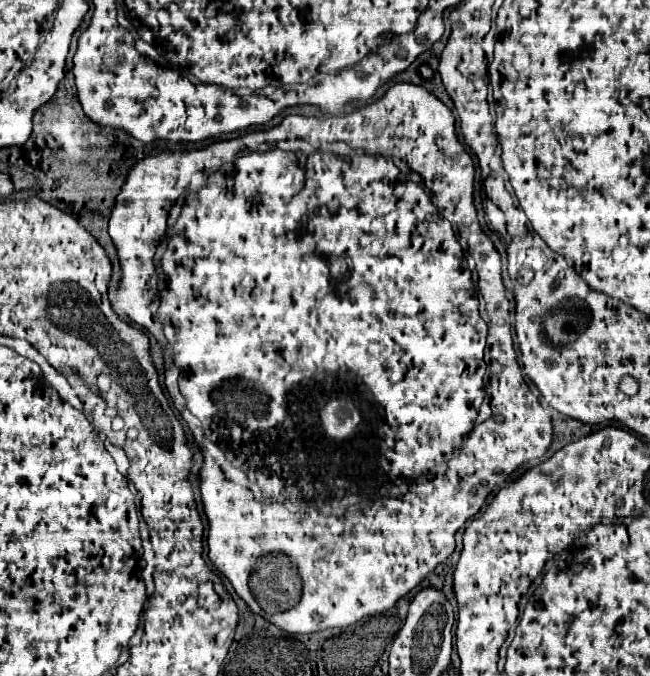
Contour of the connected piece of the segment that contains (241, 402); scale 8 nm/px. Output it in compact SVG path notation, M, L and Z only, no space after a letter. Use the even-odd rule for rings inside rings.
M411 83L393 85L379 101L375 101L355 113L343 115L343 117L323 117L323 119L309 117L307 119L307 117L291 115L291 117L285 117L281 125L277 125L269 131L255 131L255 133L247 133L243 137L235 137L229 141L215 141L207 149L193 149L193 151L181 151L181 153L177 153L177 151L175 153L167 153L167 151L149 153L147 159L135 163L135 167L127 175L127 183L123 185L121 193L117 195L117 203L113 207L113 213L109 219L109 235L117 247L119 263L123 269L121 289L117 293L117 309L121 311L123 317L127 317L135 325L141 325L145 331L149 331L161 343L163 333L159 331L157 323L153 321L151 303L153 303L155 295L149 289L149 279L156 271L153 258L157 245L165 239L167 234L169 211L177 201L183 199L183 191L189 187L189 169L211 169L211 172L215 172L224 162L234 161L240 153L243 153L243 157L237 159L233 171L213 173L209 177L209 185L203 187L201 191L189 195L187 203L183 205L181 217L175 225L175 233L163 255L161 267L167 273L167 281L165 281L165 287L159 291L159 301L161 301L159 317L163 317L163 321L165 321L163 333L165 333L167 341L173 345L175 365L183 371L183 377L185 377L185 381L179 381L179 389L181 389L183 397L187 399L187 409L201 421L201 425L203 425L201 431L205 431L205 437L211 441L211 453L206 455L205 450L202 451L204 461L203 469L201 469L201 497L203 497L203 509L205 509L205 515L209 521L209 537L207 537L209 559L231 581L235 593L251 607L251 611L263 617L263 609L259 607L259 603L255 601L255 597L249 591L249 571L251 571L253 563L257 559L261 559L263 555L283 553L291 561L297 563L299 575L303 579L303 593L301 593L299 603L293 609L289 609L285 613L275 613L275 615L267 613L265 617L269 617L269 621L273 625L281 627L289 635L313 633L313 631L323 631L329 627L349 627L349 625L357 623L361 617L379 615L383 614L383 611L389 611L403 595L407 595L413 587L417 587L429 571L433 571L441 561L445 561L453 553L457 529L461 529L465 525L465 521L473 519L475 513L481 511L485 499L495 491L495 487L499 483L503 483L523 463L545 455L545 451L551 445L551 431L553 431L551 419L547 415L547 409L550 407L540 393L539 396L535 395L525 382L527 376L524 373L521 349L518 348L517 340L514 340L513 349L509 301L505 297L505 285L501 279L501 255L495 251L495 245L479 227L477 211L473 205L473 175L475 175L473 159L457 137L455 117L453 117L451 109L447 105L443 105L433 93L429 93L427 89L423 89L419 85L411 85ZM283 139L305 139L311 143L313 149L319 149L321 143L343 141L351 149L363 149L365 155L339 157L339 155L325 153L325 151L313 151L311 155L305 157L303 153L285 153L277 147L267 153L255 153L255 149L259 145L263 145L263 143L277 145ZM385 157L405 161L413 173L421 175L421 179L431 195L427 193L427 189L421 183L401 179L399 169L393 165L391 159L385 159ZM437 207L453 211L457 231L461 233L461 239L459 239L461 245L457 243L451 223L439 215ZM463 251L467 251L475 259L477 289L479 289L479 297L481 297L481 315L487 321L487 325L479 317L479 311L477 311L479 309L477 291L475 291L475 285L471 283L471 273L467 269ZM485 337L487 337L487 353L485 353L487 363L483 361ZM235 373L243 375L243 381L235 381L235 377L237 377ZM483 375L485 375L485 385L483 385ZM337 391L347 393L363 417L363 423L359 425L357 433L349 441L325 439L325 435L319 429L321 423L319 423L317 409L315 409L315 397L333 397L333 393L337 395ZM443 463L447 463L447 471L443 475L437 475L437 471ZM415 477L417 479L429 477L429 481L417 483L405 495L395 497L395 493L403 491L405 485Z

